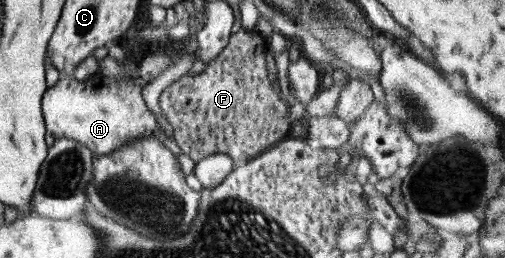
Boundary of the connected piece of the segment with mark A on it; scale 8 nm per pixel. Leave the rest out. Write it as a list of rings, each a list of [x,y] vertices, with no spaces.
[[[99,72],[85,81],[77,81],[73,76],[62,76],[54,86],[47,88],[42,96],[42,113],[46,130],[52,132],[55,139],[71,139],[80,142],[95,155],[109,154],[135,139],[155,135],[158,141],[178,157],[183,151],[177,146],[175,138],[165,135],[165,131],[157,123],[155,115],[149,110],[141,95],[142,88],[133,79],[105,77]]]

